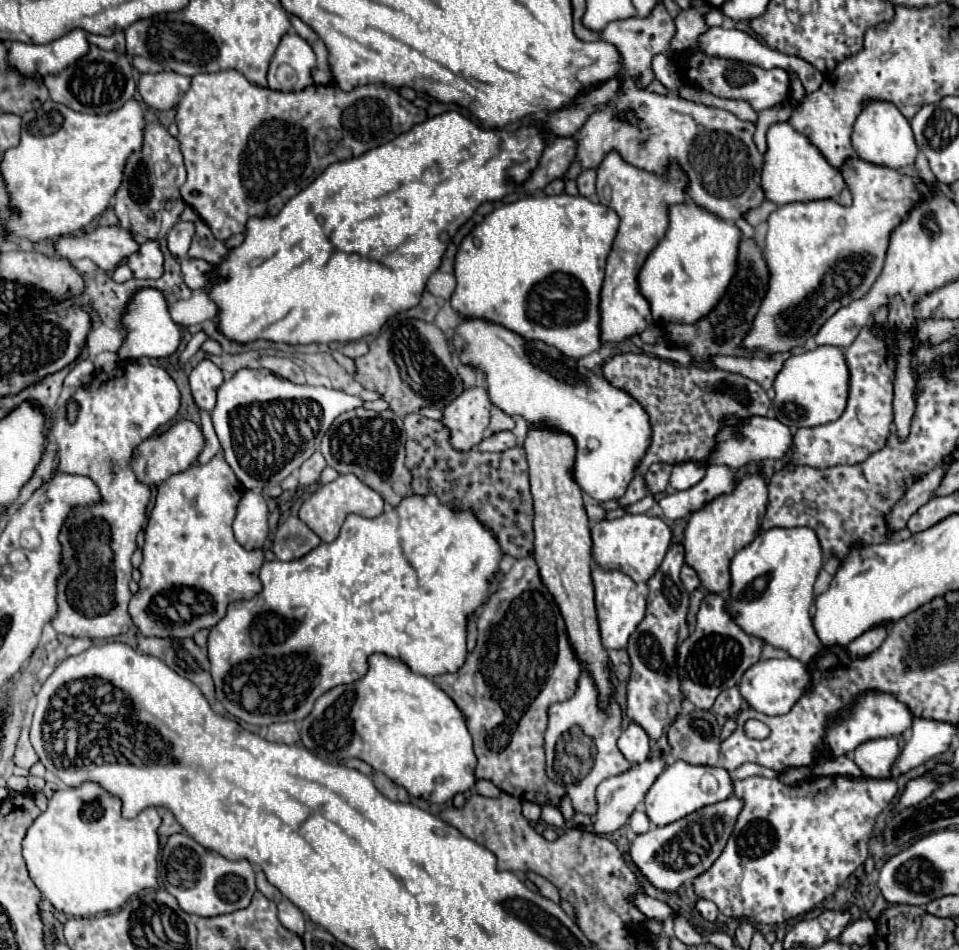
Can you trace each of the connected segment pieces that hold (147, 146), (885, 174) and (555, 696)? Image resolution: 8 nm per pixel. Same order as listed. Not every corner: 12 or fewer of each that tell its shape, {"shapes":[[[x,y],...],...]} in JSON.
{"shapes":[[[148,122],[116,192],[120,226],[128,210],[160,204],[164,242],[182,210],[186,180],[178,138]],[[844,162],[852,208],[768,218],[768,292],[742,348],[792,352],[866,296],[930,192]],[[505,556],[462,670],[432,680],[486,778],[558,806],[544,730],[582,664],[534,556]]]}

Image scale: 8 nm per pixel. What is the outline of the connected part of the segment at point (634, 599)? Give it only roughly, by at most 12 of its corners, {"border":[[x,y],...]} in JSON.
{"border":[[594,566],[602,644],[624,648],[646,598],[620,570]]}

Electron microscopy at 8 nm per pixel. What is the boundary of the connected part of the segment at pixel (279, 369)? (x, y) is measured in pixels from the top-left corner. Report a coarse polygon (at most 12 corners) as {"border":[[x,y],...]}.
{"border":[[262,356],[260,366],[306,384],[304,372],[290,358]]}

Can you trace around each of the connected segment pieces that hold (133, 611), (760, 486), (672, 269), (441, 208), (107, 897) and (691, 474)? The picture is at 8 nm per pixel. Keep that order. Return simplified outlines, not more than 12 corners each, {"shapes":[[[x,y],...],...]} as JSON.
{"shapes":[[[222,450],[160,484],[144,530],[142,636],[192,638],[262,584],[232,534]],[[762,474],[690,516],[686,564],[702,588],[730,588],[730,562],[760,530]],[[694,202],[640,270],[656,322],[716,308],[742,232]],[[458,112],[330,164],[208,272],[236,344],[420,302],[538,166]],[[96,782],[54,792],[22,856],[58,912],[156,888],[158,810]],[[676,464],[674,490],[688,490],[704,478],[704,464]]]}

